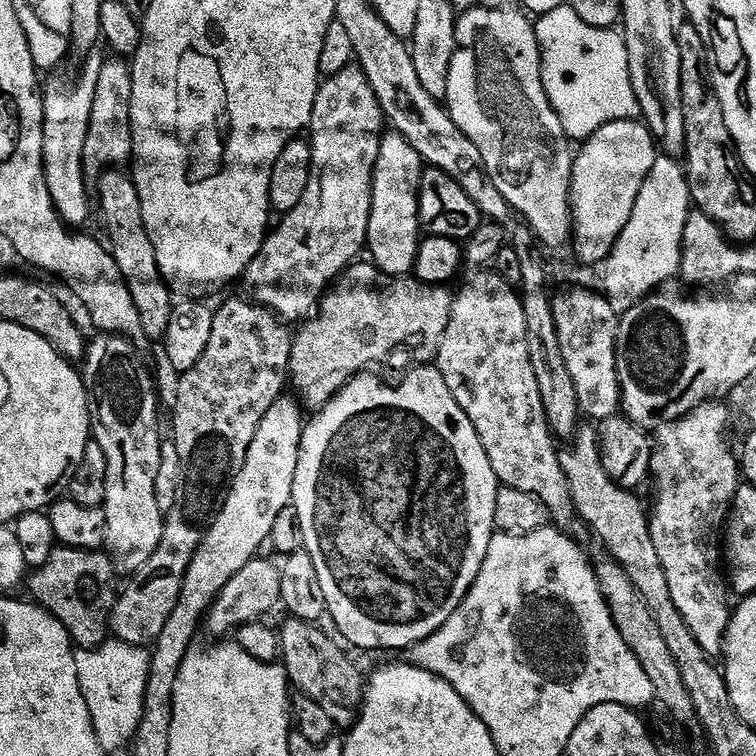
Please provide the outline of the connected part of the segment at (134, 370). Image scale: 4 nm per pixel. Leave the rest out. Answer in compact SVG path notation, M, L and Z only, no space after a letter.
M100 334L95 338L97 340L93 344L91 341L87 345L86 363L83 365L85 368L82 368L82 372L90 381L90 396L94 401L94 439L98 442L98 446L102 446L108 463L108 469L106 470L106 498L102 505L106 514L106 528L108 530L106 554L111 558L117 573L124 574L124 572L129 572L129 574L135 574L140 571L142 566L146 566L146 562L150 562L150 558L158 550L158 542L162 542L162 530L164 529L165 513L158 510L158 498L154 498L154 481L158 479L160 449L162 447L162 441L160 441L160 408L156 405L156 384L152 381L152 376L148 373L148 368L144 365L143 358L136 353L137 345L129 340L128 337Z

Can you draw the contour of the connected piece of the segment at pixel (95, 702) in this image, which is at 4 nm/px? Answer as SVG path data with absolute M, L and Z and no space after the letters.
M101 646L76 652L78 682L90 706L90 718L94 722L94 734L104 747L105 753L112 754L119 748L127 749L136 739L136 731L144 714L144 695L148 671L152 665L147 647Z

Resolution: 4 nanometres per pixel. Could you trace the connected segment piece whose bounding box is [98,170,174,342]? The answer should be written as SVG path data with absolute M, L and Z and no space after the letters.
M109 170L99 177L98 183L98 212L104 215L104 228L108 231L109 240L107 243L110 245L114 262L118 262L118 270L122 270L122 278L130 290L130 298L134 298L134 306L138 306L138 318L142 318L145 337L149 341L163 341L170 326L174 292L158 270L158 254L154 254L154 242L150 242L150 234L146 234L146 222L142 218L142 202L138 198L136 183L124 170Z

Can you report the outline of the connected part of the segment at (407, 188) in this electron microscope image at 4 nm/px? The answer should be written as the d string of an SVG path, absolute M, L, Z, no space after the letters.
M389 131L380 141L378 162L372 179L370 226L367 249L376 268L388 276L404 278L415 271L420 250L420 184L424 163L401 135Z

